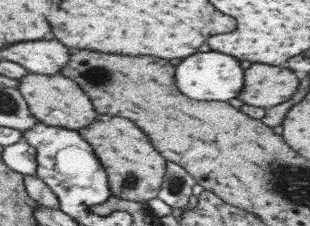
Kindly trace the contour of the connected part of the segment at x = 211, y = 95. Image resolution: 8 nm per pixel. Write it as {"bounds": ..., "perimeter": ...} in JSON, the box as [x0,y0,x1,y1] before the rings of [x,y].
{"bounds":[175,51,244,101],"perimeter":[[[208,51],[208,53],[194,53],[186,57],[178,67],[176,67],[175,83],[179,91],[187,95],[190,99],[198,101],[228,101],[240,95],[240,89],[244,85],[244,69],[240,67],[238,59],[230,55],[222,55],[218,51]]]}

